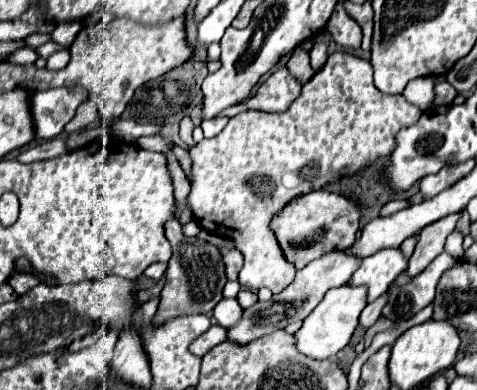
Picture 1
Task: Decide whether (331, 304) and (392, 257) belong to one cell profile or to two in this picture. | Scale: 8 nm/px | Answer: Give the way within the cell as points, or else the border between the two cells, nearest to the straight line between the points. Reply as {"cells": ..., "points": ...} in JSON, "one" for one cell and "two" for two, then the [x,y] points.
{"cells":"two","points":[[349,283],[350,285],[355,286],[366,285],[366,287],[368,288],[368,302]]}

